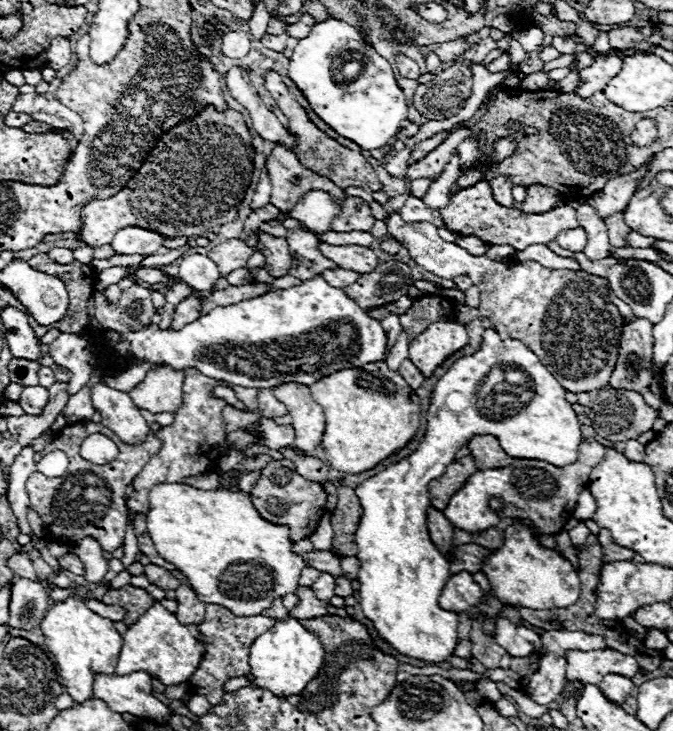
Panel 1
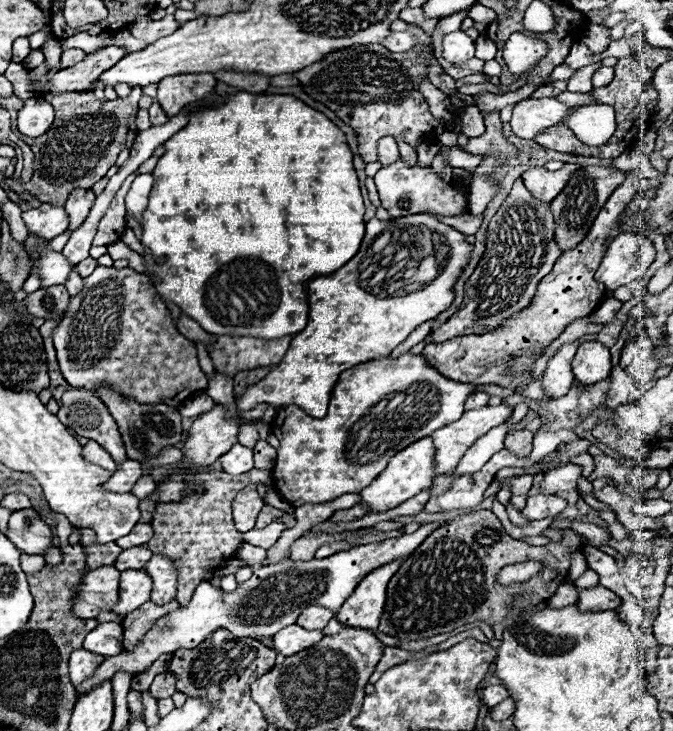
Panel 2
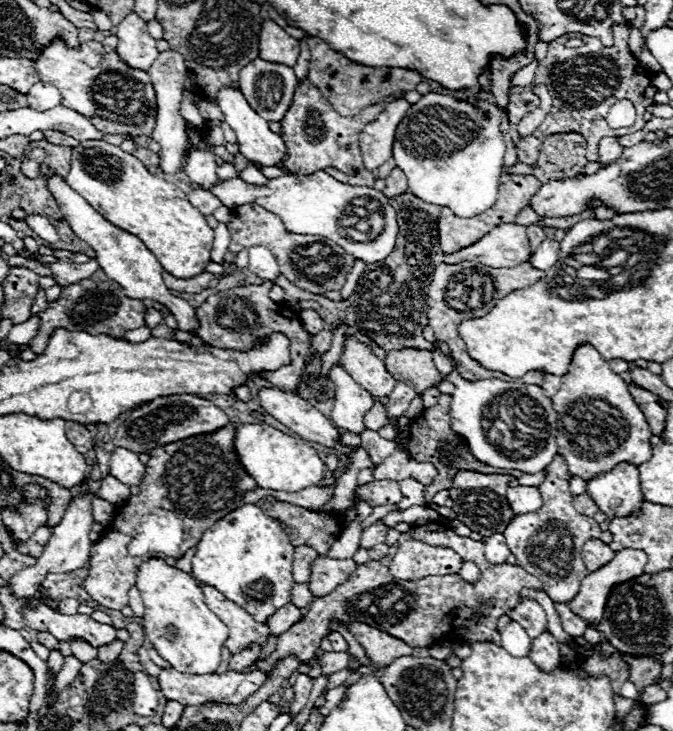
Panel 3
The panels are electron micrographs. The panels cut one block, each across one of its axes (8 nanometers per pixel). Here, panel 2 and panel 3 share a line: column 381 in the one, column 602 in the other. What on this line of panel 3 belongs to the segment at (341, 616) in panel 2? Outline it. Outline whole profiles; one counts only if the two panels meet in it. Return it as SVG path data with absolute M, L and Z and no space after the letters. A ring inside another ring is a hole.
M626 548L616 552L612 562L586 576L578 596L574 596L574 600L568 602L568 608L580 618L600 624L610 592L618 584L624 584L634 576L642 576L644 566L646 566L646 554L642 550Z

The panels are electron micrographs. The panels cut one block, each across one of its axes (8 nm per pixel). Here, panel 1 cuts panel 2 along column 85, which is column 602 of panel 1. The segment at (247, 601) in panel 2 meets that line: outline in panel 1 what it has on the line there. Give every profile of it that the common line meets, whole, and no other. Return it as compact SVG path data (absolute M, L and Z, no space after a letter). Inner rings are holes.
M610 674L610 676L606 676L606 678L602 680L602 684L600 684L598 688L602 690L602 694L604 694L610 702L622 706L622 704L626 702L626 698L630 696L630 692L634 690L634 684L632 684L630 678L624 678L624 676L618 676L618 674L614 674L614 676Z

